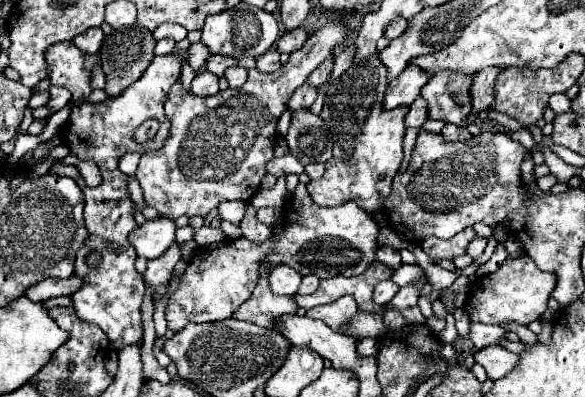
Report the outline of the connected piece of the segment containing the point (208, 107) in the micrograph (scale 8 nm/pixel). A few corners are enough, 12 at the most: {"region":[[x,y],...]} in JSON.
{"region":[[343,19],[279,71],[195,97],[177,79],[171,135],[137,169],[175,221],[251,199],[277,119],[335,55]]}

